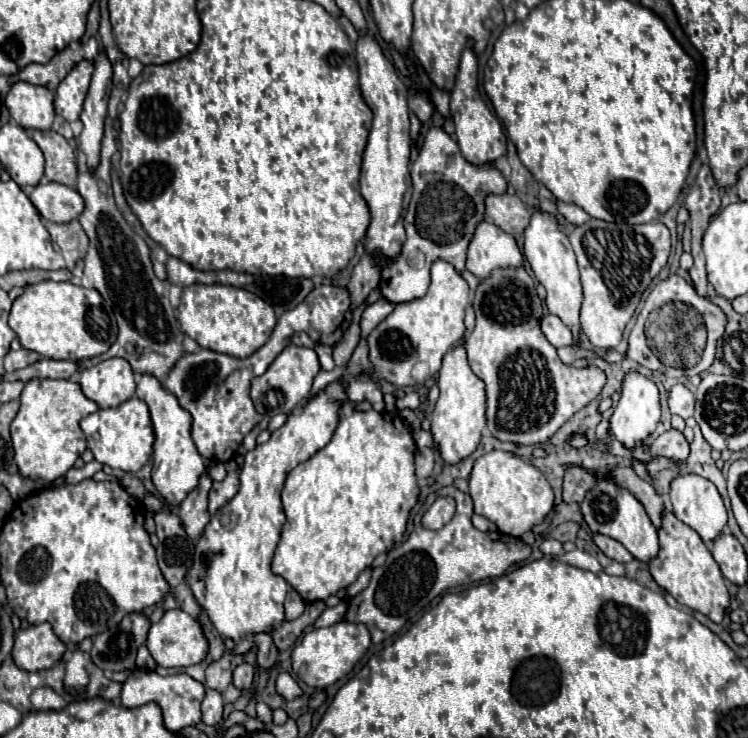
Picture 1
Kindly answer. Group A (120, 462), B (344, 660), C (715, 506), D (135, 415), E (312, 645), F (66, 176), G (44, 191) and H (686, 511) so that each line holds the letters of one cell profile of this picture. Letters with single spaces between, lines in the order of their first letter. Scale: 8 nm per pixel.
A D
B E
C H
F
G

